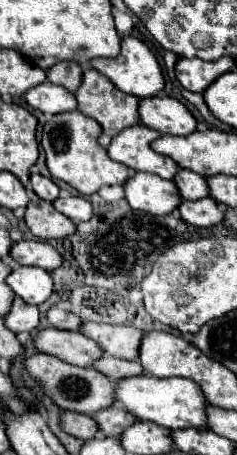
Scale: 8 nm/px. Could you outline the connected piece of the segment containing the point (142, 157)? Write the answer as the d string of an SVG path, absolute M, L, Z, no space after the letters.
M138 123L134 127L120 131L112 139L112 143L108 147L108 155L110 155L110 159L114 159L118 163L128 165L128 168L130 167L130 170L133 171L132 173L136 173L136 171L156 173L164 179L174 179L174 175L178 173L178 165L170 157L164 157L150 147L150 141L154 141L158 137L160 137L158 131Z

